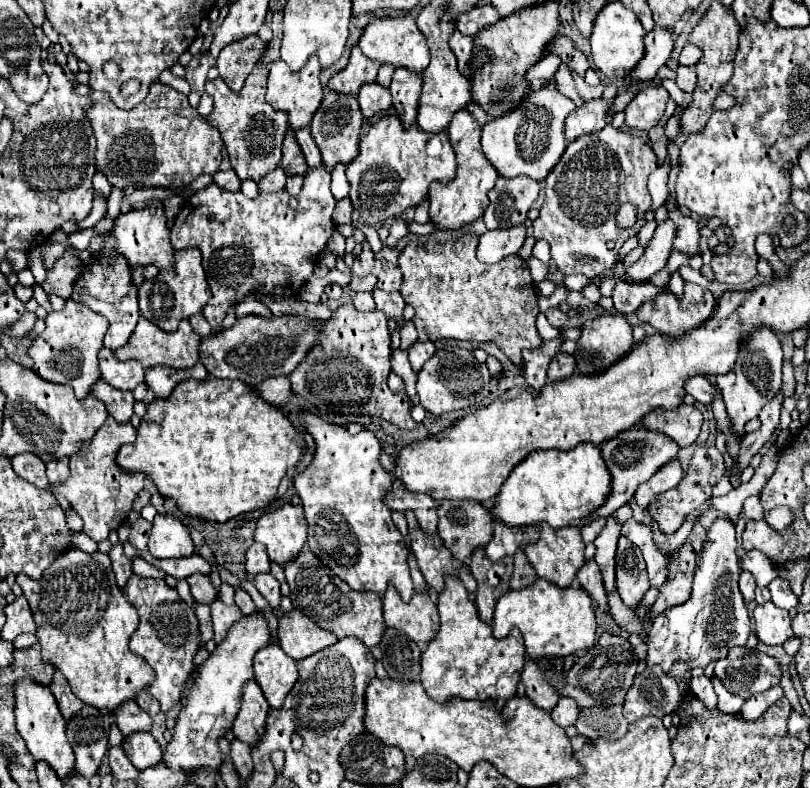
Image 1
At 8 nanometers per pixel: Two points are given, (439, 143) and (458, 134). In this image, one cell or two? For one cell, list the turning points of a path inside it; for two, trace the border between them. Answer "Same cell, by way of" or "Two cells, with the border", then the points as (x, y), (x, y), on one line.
Two cells, with the border (428, 197), (430, 185), (434, 181), (450, 182), (457, 173), (457, 155), (455, 150), (453, 150), (453, 145), (449, 140), (447, 131)

